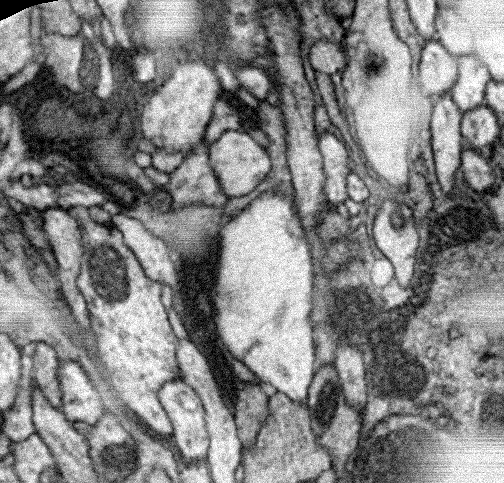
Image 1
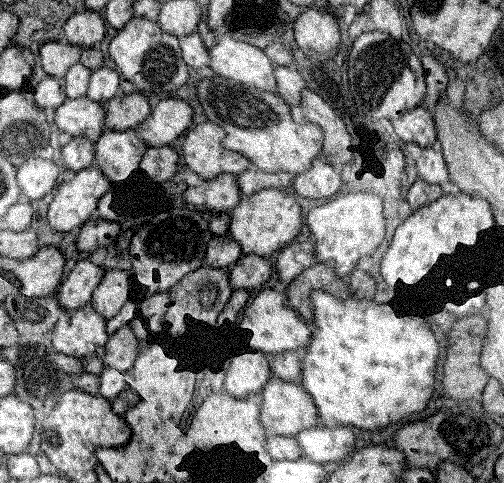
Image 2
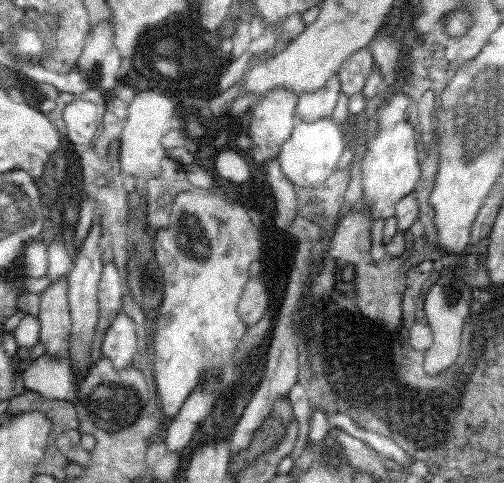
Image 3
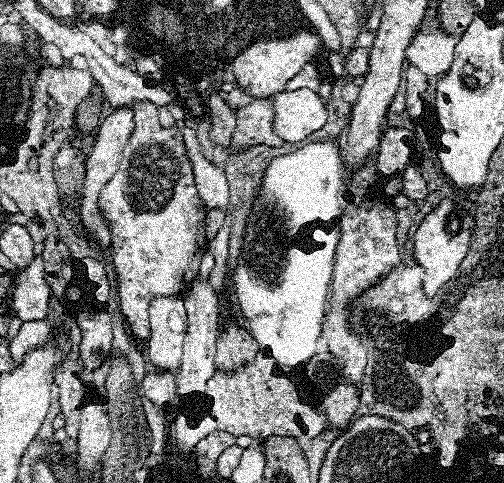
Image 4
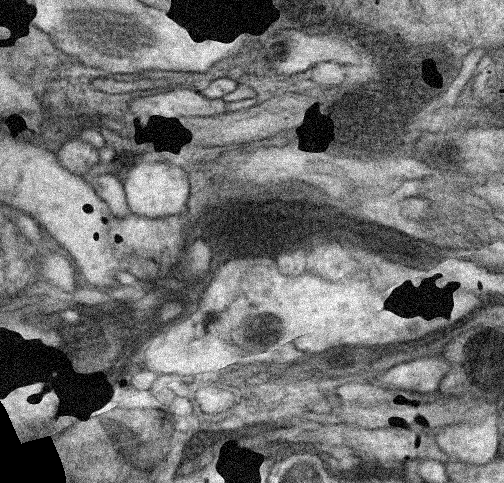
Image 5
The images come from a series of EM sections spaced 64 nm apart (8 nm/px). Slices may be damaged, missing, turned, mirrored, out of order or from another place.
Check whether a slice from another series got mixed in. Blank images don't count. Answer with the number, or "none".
2

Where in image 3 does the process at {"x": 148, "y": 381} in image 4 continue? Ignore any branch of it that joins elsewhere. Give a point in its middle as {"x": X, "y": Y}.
{"x": 162, "y": 462}

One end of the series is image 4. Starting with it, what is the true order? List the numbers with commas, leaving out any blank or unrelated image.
4, 1, 5, 3

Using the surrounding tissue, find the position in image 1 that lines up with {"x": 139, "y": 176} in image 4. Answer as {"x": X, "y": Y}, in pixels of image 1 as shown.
{"x": 95, "y": 267}

